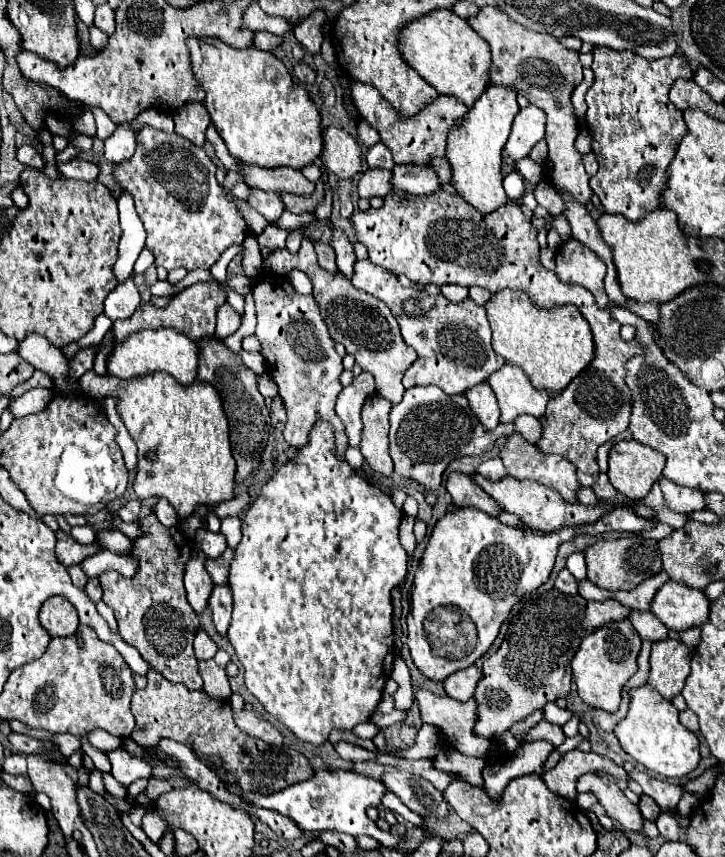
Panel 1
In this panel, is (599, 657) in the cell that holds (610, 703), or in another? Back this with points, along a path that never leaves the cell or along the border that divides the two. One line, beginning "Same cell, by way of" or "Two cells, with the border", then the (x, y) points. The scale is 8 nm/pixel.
Same cell, by way of (608, 669)

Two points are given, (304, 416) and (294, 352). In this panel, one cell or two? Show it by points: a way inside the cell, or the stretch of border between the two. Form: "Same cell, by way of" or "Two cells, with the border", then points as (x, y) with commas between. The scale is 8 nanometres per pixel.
Same cell, by way of (291, 384)

